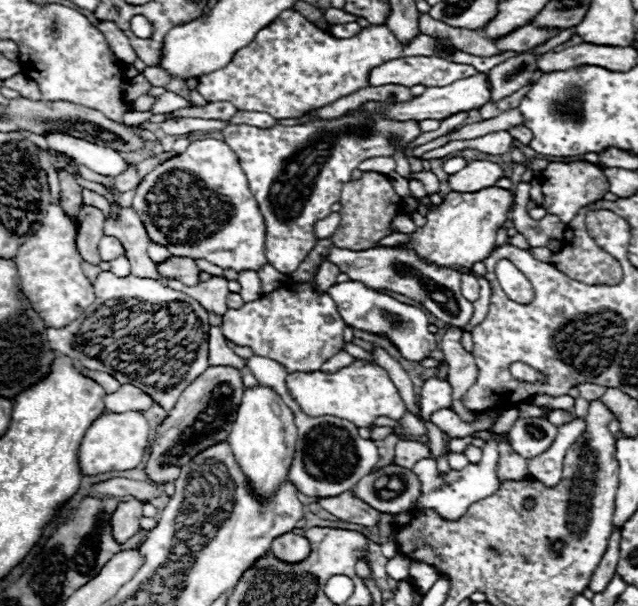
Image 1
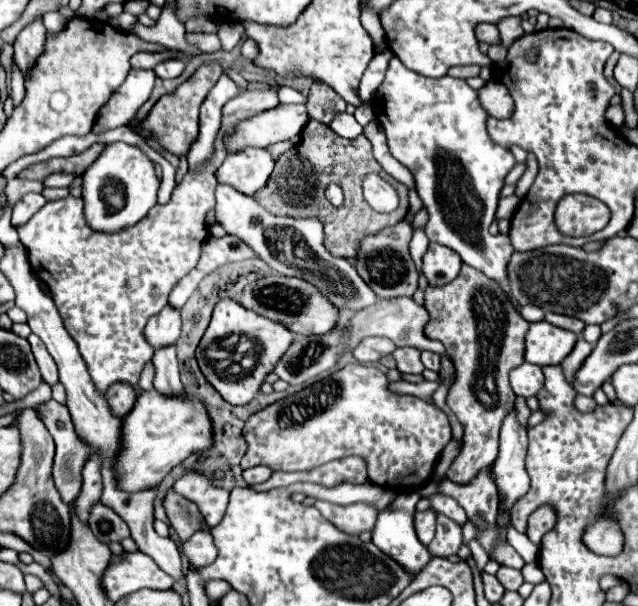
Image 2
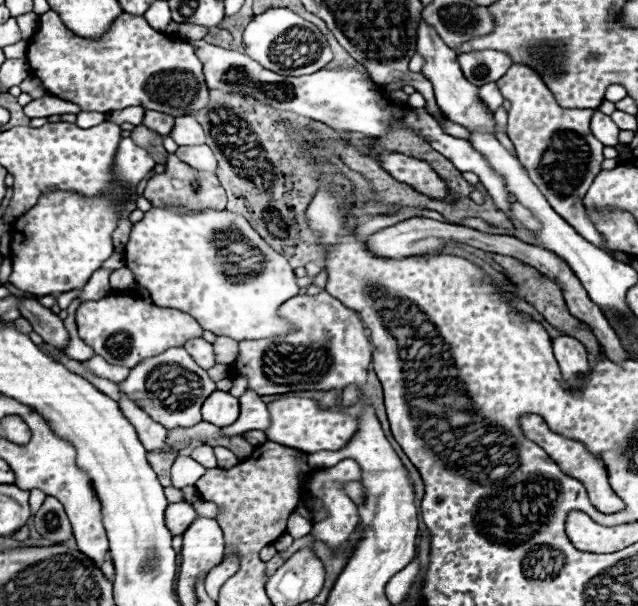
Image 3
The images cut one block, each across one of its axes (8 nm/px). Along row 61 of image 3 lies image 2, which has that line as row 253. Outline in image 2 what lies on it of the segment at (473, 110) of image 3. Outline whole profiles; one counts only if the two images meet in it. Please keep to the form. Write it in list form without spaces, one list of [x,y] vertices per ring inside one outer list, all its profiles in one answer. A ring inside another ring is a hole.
[[[430,244],[422,258],[422,274],[430,286],[444,286],[452,282],[460,272],[460,256],[442,244]]]

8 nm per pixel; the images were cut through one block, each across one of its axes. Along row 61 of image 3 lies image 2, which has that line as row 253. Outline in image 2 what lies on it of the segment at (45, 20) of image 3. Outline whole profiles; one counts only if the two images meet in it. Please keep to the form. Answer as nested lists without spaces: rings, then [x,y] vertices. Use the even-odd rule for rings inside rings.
[[[280,86],[246,90],[244,94],[226,102],[226,106],[222,110],[224,112],[222,128],[220,128],[220,134],[216,140],[216,154],[214,154],[210,166],[200,172],[188,172],[184,176],[182,184],[178,184],[174,188],[170,202],[164,206],[156,204],[144,216],[144,220],[140,220],[136,226],[130,226],[118,234],[96,232],[84,222],[82,198],[68,196],[68,198],[62,198],[56,202],[46,202],[30,218],[30,222],[26,222],[26,226],[16,228],[20,234],[20,242],[24,244],[24,248],[28,252],[28,262],[32,266],[32,272],[36,274],[36,278],[40,282],[50,286],[56,308],[64,320],[68,334],[74,338],[74,342],[80,348],[80,354],[88,366],[88,372],[92,374],[92,382],[96,382],[96,390],[106,392],[108,386],[112,386],[116,382],[128,382],[134,388],[136,396],[142,394],[142,390],[138,386],[140,372],[142,372],[144,364],[148,360],[152,360],[152,354],[154,354],[152,348],[148,346],[148,342],[144,340],[142,330],[144,330],[148,318],[158,314],[168,304],[168,294],[170,294],[172,286],[182,276],[186,276],[200,258],[200,246],[208,236],[206,212],[210,208],[214,208],[214,204],[216,204],[216,198],[214,198],[214,190],[218,186],[216,170],[222,164],[222,160],[226,158],[226,150],[222,148],[220,138],[222,138],[222,134],[232,132],[236,122],[250,118],[262,110],[276,108],[280,104],[278,90],[280,90]]]

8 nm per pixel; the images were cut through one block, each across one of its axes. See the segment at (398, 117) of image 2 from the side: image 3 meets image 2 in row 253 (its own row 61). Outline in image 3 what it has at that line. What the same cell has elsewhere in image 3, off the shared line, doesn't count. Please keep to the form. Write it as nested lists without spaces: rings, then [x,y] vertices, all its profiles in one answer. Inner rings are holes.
[[[472,50],[458,54],[458,64],[466,80],[476,86],[498,80],[512,66],[512,58],[500,50]]]

